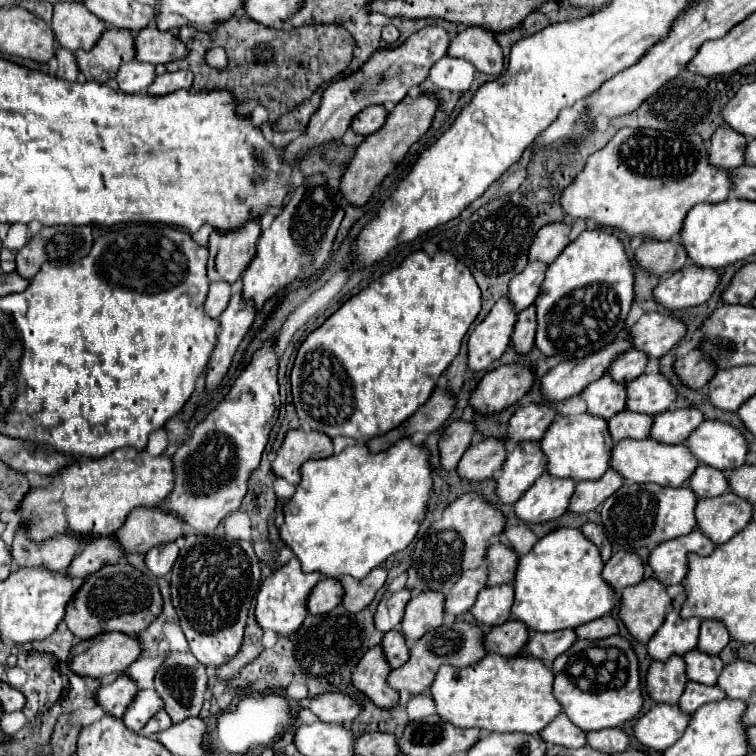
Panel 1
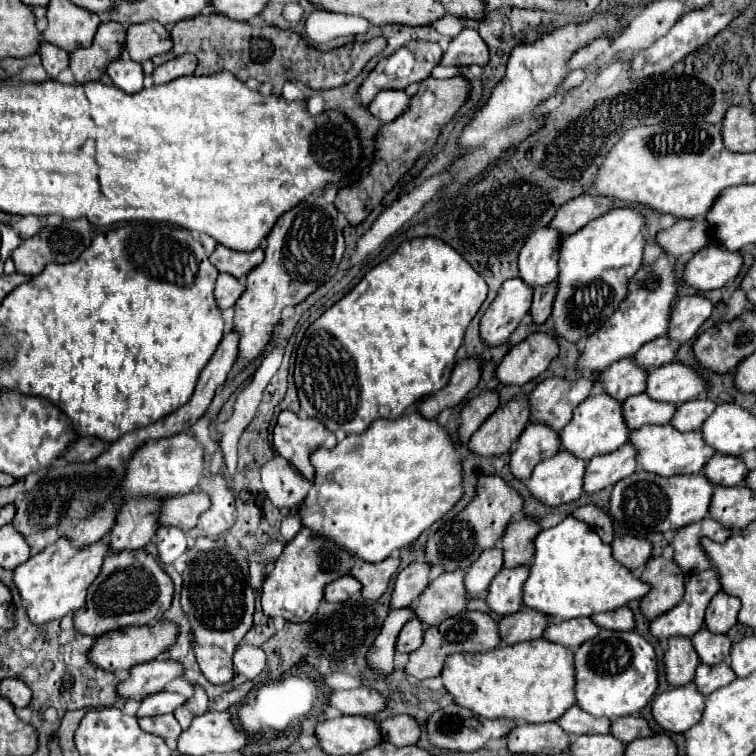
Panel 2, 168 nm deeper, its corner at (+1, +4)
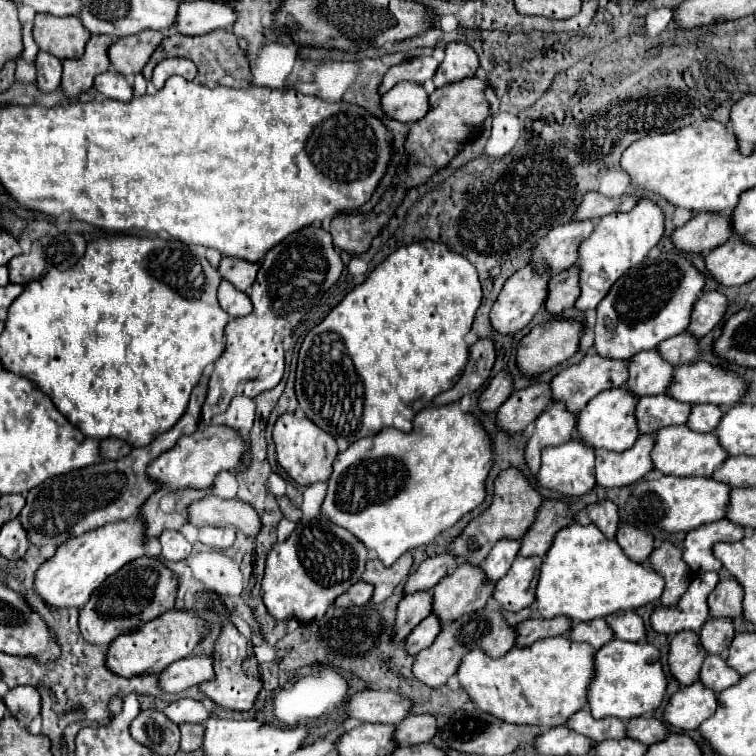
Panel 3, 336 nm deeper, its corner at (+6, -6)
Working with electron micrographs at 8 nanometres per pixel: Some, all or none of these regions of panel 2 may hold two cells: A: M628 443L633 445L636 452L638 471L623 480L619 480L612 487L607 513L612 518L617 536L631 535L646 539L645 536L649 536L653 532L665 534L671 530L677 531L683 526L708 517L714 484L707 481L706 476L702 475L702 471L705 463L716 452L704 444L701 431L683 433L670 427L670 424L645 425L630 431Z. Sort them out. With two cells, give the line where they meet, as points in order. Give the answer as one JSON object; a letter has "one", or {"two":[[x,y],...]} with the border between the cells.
{"A":{"two":[[638,469],[650,471],[663,477],[701,473]]}}

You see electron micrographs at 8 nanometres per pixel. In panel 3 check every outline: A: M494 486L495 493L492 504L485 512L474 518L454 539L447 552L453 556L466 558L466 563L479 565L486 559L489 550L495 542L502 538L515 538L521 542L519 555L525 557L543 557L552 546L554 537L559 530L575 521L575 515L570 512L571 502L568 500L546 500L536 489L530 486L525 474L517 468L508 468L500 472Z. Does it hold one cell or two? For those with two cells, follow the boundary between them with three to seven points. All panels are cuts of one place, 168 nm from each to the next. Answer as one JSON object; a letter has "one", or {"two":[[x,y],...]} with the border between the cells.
{"A":{"two":[[543,501],[537,510],[535,519],[521,536],[521,539]]}}

